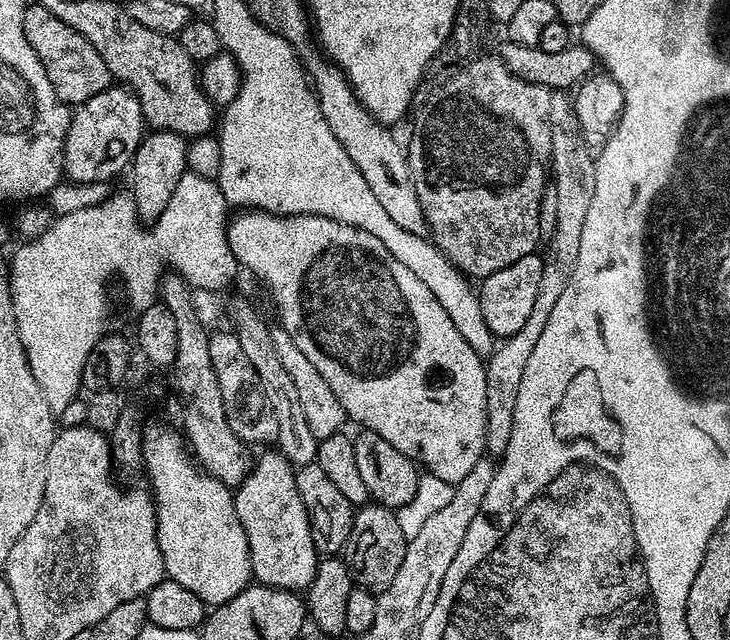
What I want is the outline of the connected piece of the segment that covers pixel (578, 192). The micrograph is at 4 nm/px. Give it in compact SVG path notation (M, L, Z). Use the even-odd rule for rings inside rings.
M556 90L551 93L552 109L548 116L552 119L552 168L550 164L550 176L554 179L554 185L557 190L557 211L556 224L553 234L548 238L548 250L544 252L544 262L542 270L541 285L538 286L537 297L534 298L533 309L525 325L518 333L507 337L502 343L499 343L487 357L485 361L486 374L486 438L484 439L485 451L494 458L503 457L508 449L510 435L513 434L514 407L517 405L518 389L521 386L522 374L526 370L526 362L534 352L534 347L538 344L542 336L546 323L550 320L550 313L554 310L555 303L562 296L562 291L566 288L566 283L572 277L574 266L578 262L578 251L581 245L582 226L584 225L586 213L590 211L590 202L594 199L594 174L596 166L593 153L584 141L584 136L580 130L578 118L575 116L573 101L569 93L564 90Z

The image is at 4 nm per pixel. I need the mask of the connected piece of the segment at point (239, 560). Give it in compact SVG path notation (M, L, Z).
M172 460L169 464L164 464L157 470L156 492L154 491L154 503L156 505L156 537L160 543L160 552L164 556L164 571L167 579L178 582L182 586L186 586L186 590L198 594L198 598L204 601L205 605L215 606L226 603L227 600L234 598L237 594L244 591L245 588L249 587L250 581L253 579L252 567L250 566L250 550L246 542L246 530L242 530L242 522L236 513L236 501L233 493L222 482L218 482L214 479L214 477L201 474L195 467L193 468L194 469L184 460Z

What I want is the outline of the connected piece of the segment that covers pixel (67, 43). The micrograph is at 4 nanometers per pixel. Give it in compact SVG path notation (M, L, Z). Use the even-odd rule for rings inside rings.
M32 2L24 9L22 30L26 34L26 42L38 54L38 62L42 62L42 70L46 70L46 78L50 78L50 86L54 86L54 94L61 104L79 106L94 94L102 94L113 83L106 62L102 62L102 54L94 50L94 46L82 33L66 26L50 10L46 10L39 2Z

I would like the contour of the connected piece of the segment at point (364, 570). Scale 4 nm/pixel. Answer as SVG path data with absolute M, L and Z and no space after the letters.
M375 502L363 505L352 517L352 529L346 545L346 563L352 572L353 581L370 592L384 592L386 586L394 582L402 567L408 542L406 534L402 534L402 529L398 526L398 518L393 509L383 508Z

